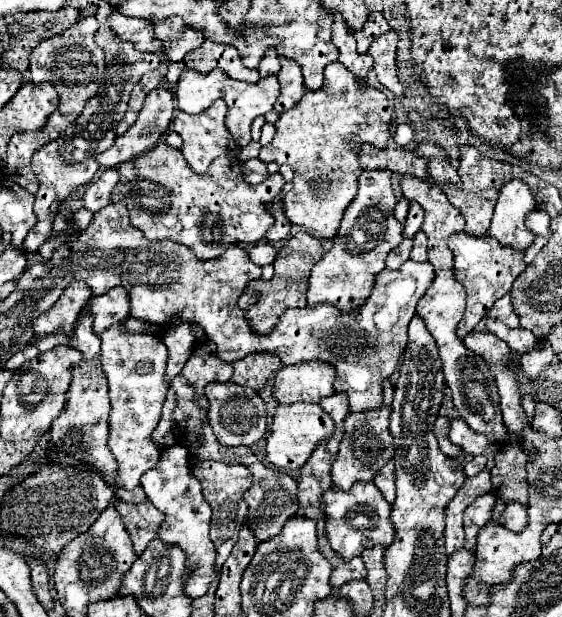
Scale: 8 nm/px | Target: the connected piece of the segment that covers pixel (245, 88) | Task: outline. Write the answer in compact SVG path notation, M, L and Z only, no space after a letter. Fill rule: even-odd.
M187 70L183 72L179 84L177 84L177 106L183 112L189 114L199 114L205 108L209 108L217 98L223 98L227 102L227 130L231 132L231 136L235 138L235 142L239 146L247 146L251 142L251 124L257 116L267 114L269 110L273 110L273 104L279 96L279 82L275 76L267 76L261 78L257 84L247 84L247 82L239 82L239 80L231 80L223 74L223 70L213 70L209 74L199 74L195 70Z

